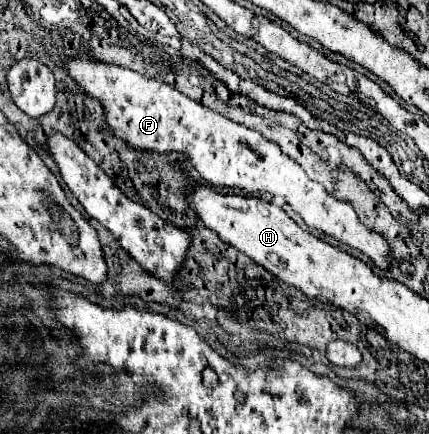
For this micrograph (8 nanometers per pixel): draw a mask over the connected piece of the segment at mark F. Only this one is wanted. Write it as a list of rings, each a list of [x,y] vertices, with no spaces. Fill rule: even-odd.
[[[67,59],[65,67],[87,95],[103,103],[109,127],[131,147],[159,153],[181,151],[191,159],[199,175],[217,187],[281,195],[311,229],[319,229],[337,241],[359,249],[377,267],[385,269],[389,265],[387,241],[365,229],[349,203],[335,199],[323,189],[323,185],[311,181],[305,171],[279,149],[279,145],[267,141],[257,131],[237,125],[179,93],[175,87],[157,79],[147,79],[131,69],[93,59]]]

